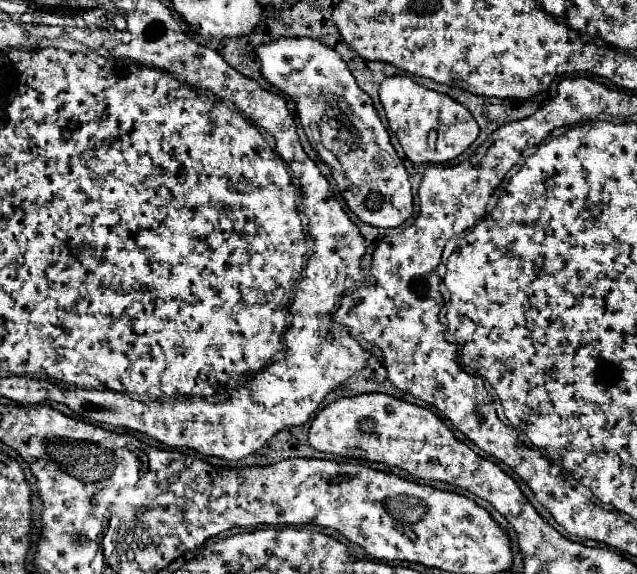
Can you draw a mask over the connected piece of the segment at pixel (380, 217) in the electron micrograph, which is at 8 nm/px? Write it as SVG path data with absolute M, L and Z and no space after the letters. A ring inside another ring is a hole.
M281 37L269 43L263 43L255 49L257 59L261 61L261 75L275 85L279 91L287 93L295 105L299 107L299 119L307 133L307 139L317 155L325 155L331 165L331 175L337 181L337 187L359 221L373 225L373 227L399 227L413 215L413 197L411 197L411 183L407 171L395 153L387 129L383 127L381 119L373 109L371 97L359 89L355 77L343 63L343 59L327 45L317 39L301 39L301 37ZM333 107L333 117L327 117L327 111Z

